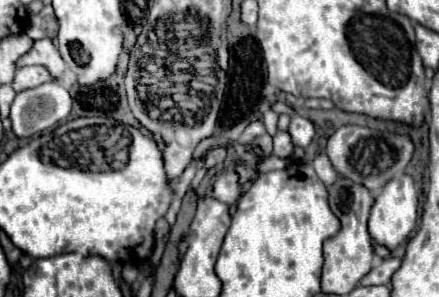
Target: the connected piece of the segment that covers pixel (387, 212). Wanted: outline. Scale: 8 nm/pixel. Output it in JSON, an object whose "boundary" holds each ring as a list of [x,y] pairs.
{"boundary":[[[397,175],[395,179],[387,181],[383,191],[375,197],[375,203],[371,207],[369,215],[369,235],[379,245],[385,245],[389,251],[393,251],[399,243],[403,243],[409,233],[415,229],[417,223],[417,191],[415,183],[409,175]]]}

